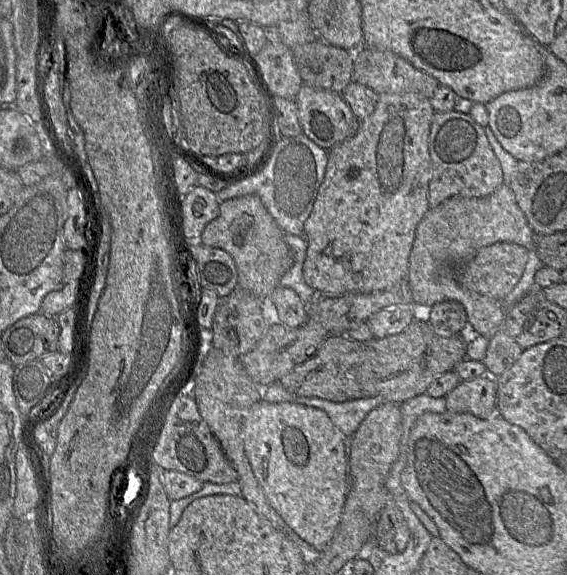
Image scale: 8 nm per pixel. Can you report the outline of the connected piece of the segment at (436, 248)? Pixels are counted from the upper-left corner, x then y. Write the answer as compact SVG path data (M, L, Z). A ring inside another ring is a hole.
M502 184L492 194L482 198L452 197L435 208L429 208L419 222L411 254L407 280L415 306L432 307L443 301L457 301L461 303L467 313L469 335L490 338L503 329L506 310L502 302L469 290L455 281L455 267L464 261L473 258L477 252L489 245L498 242L510 242L531 249L536 245L536 235L527 222L521 209L518 207L513 191L509 186Z

